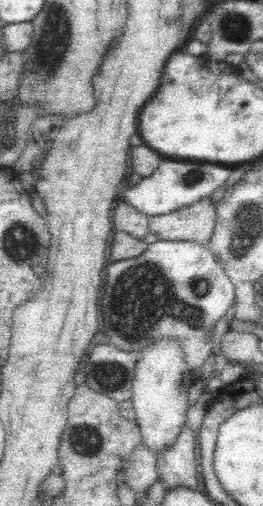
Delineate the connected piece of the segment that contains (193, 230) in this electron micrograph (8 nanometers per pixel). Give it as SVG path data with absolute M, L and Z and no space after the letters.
M204 198L192 206L184 206L168 214L149 217L149 232L160 240L191 240L206 245L215 226L215 206Z

